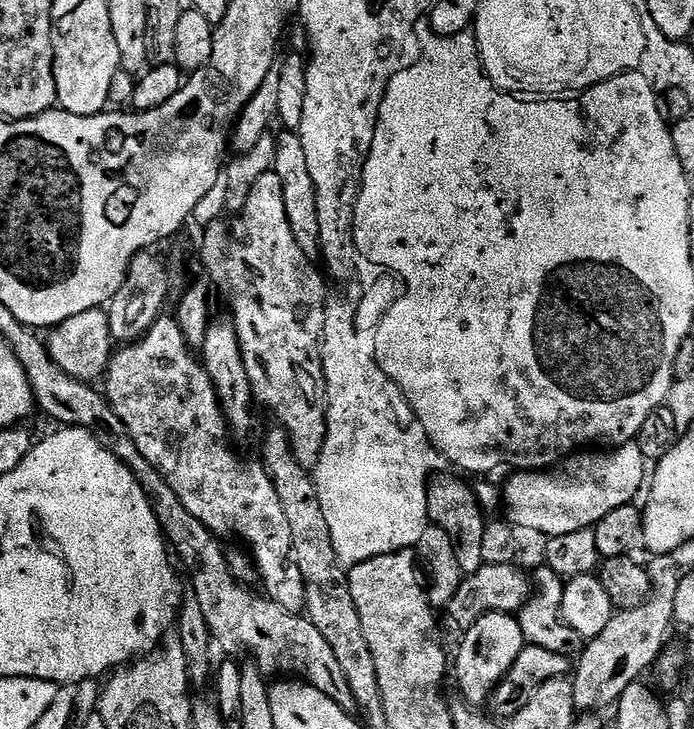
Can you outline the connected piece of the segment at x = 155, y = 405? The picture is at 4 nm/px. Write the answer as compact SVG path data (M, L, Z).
M162 314L156 319L154 326L150 326L150 330L144 337L113 351L112 359L108 361L107 380L106 395L108 405L114 410L114 414L118 414L118 418L122 418L122 426L126 426L130 438L134 438L134 446L138 446L138 454L142 454L142 458L146 458L146 462L150 462L150 466L154 466L154 470L158 470L158 474L162 474L162 478L166 478L170 490L174 490L174 494L178 494L178 502L182 502L182 506L186 506L186 510L190 510L190 514L194 514L194 518L198 518L198 522L202 522L202 526L209 528L215 536L221 538L237 536L238 539L245 540L248 543L246 545L247 551L252 557L253 564L256 565L259 583L261 585L264 583L263 595L267 599L278 602L278 606L282 606L282 610L290 610L297 614L303 613L306 609L306 582L302 582L302 570L298 570L296 561L292 558L294 538L290 534L290 522L286 518L286 510L282 510L282 498L278 498L278 490L274 486L272 477L268 475L268 469L264 467L259 459L252 460L249 464L239 464L236 461L236 456L232 453L234 440L230 435L227 418L224 416L223 406L220 405L214 382L211 381L210 374L207 373L198 359L197 353L188 347L186 338L180 329L180 323L176 321L175 315Z

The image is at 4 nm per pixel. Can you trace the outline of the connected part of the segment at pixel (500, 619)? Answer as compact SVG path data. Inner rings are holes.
M488 612L474 621L463 636L464 641L461 642L456 656L454 652L454 676L456 672L459 695L467 700L469 705L484 706L489 703L492 691L500 685L500 681L504 679L510 666L514 666L518 654L526 646L522 626L515 615Z

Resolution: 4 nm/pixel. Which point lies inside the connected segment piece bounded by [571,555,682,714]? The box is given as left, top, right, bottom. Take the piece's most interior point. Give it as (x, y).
(633, 640)

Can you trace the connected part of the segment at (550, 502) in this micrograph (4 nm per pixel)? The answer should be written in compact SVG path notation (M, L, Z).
M636 442L622 444L605 451L608 452L605 456L600 450L573 454L563 461L562 466L551 470L513 471L509 475L512 477L502 484L502 504L505 509L508 507L507 519L517 529L545 532L548 538L592 528L606 518L610 510L633 503L640 487L643 484L645 487L644 452L638 445Z

